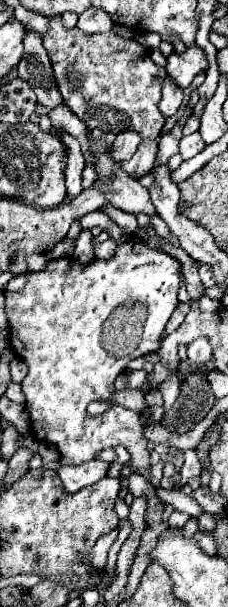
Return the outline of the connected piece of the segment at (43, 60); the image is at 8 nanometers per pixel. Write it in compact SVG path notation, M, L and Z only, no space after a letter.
M27 29L23 43L25 43L25 51L17 65L19 77L31 85L31 89L37 93L37 99L41 105L45 105L45 107L59 105L61 95L59 95L57 83L53 77L51 61L43 47L41 33Z

